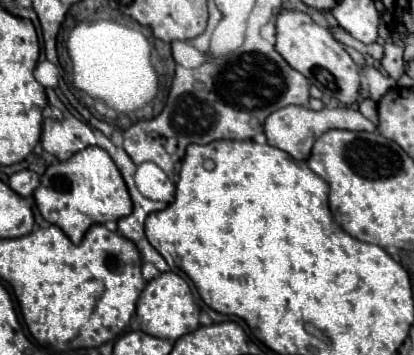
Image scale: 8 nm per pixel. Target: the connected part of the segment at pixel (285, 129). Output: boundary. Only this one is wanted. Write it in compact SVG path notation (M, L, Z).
M288 105L282 107L274 113L270 113L264 121L264 135L268 139L268 143L272 147L278 147L286 153L290 153L294 159L304 161L310 155L310 149L314 145L314 141L326 133L328 129L348 129L348 131L376 131L376 125L372 121L368 121L360 111L350 109L350 107L336 107L336 109L320 109L320 111L312 111L308 107L302 105Z

